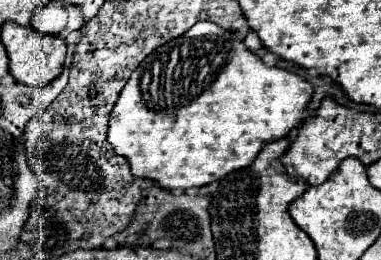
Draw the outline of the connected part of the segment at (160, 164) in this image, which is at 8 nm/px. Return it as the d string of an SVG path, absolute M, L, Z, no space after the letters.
M205 19L197 21L181 37L157 47L139 63L111 111L107 139L113 151L131 163L135 177L153 179L165 189L185 191L219 181L227 173L251 165L267 143L287 137L301 125L311 97L313 87L309 81L291 71L267 67L259 55L245 47L235 31Z

